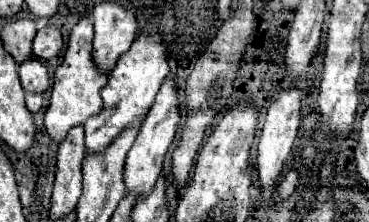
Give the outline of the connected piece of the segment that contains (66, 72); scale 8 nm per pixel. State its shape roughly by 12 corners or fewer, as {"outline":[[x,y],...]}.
{"outline":[[92,21],[70,31],[54,73],[46,133],[60,143],[102,111]]}

